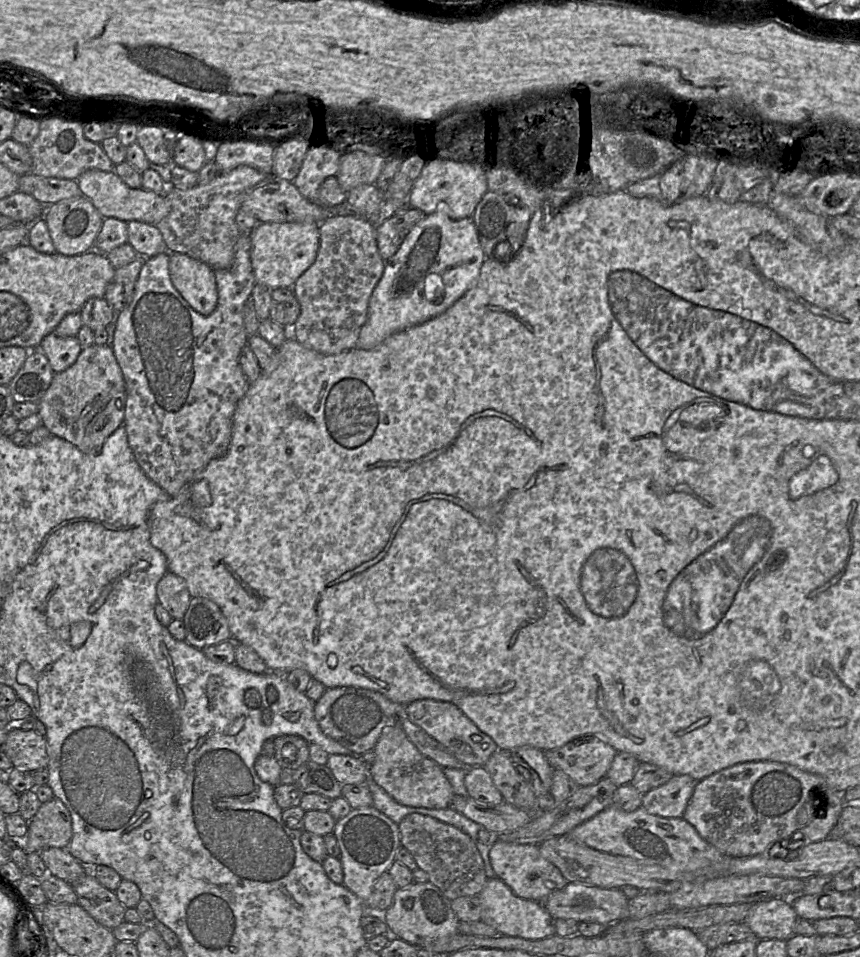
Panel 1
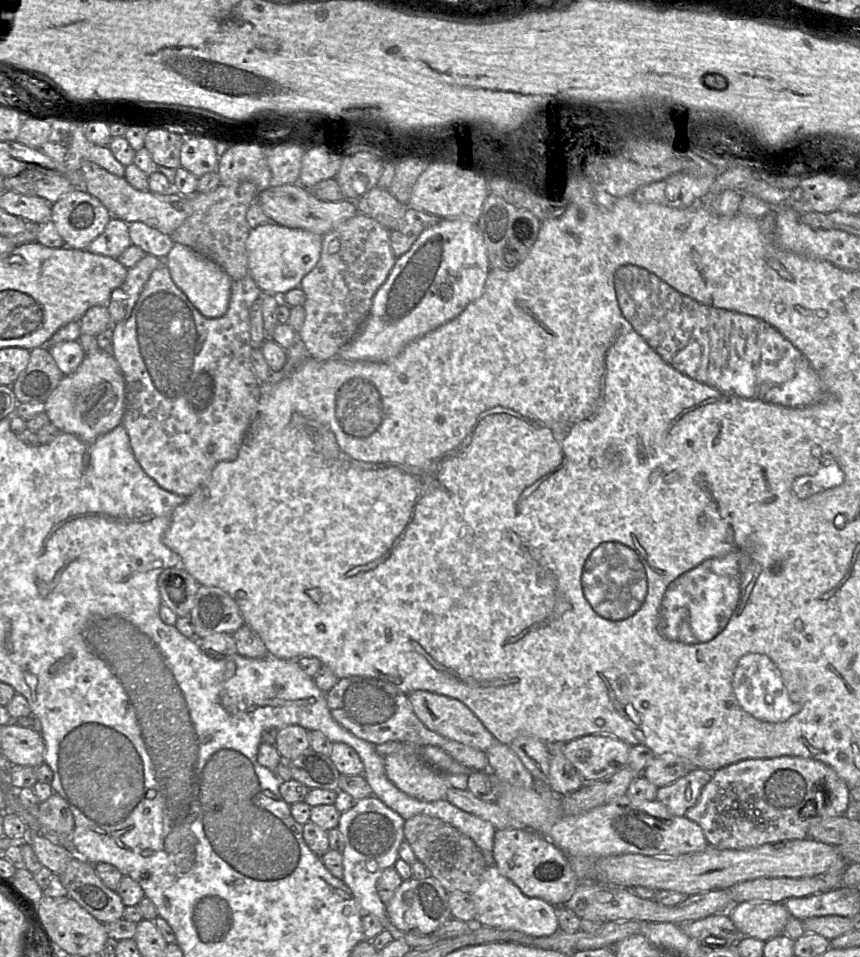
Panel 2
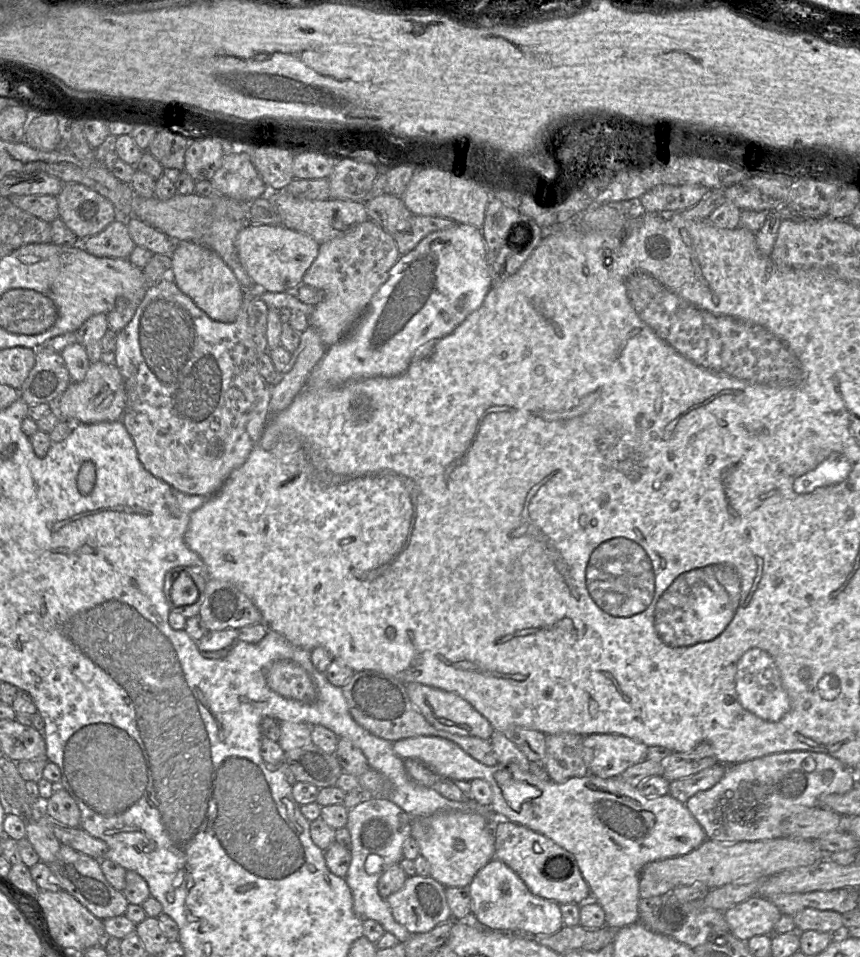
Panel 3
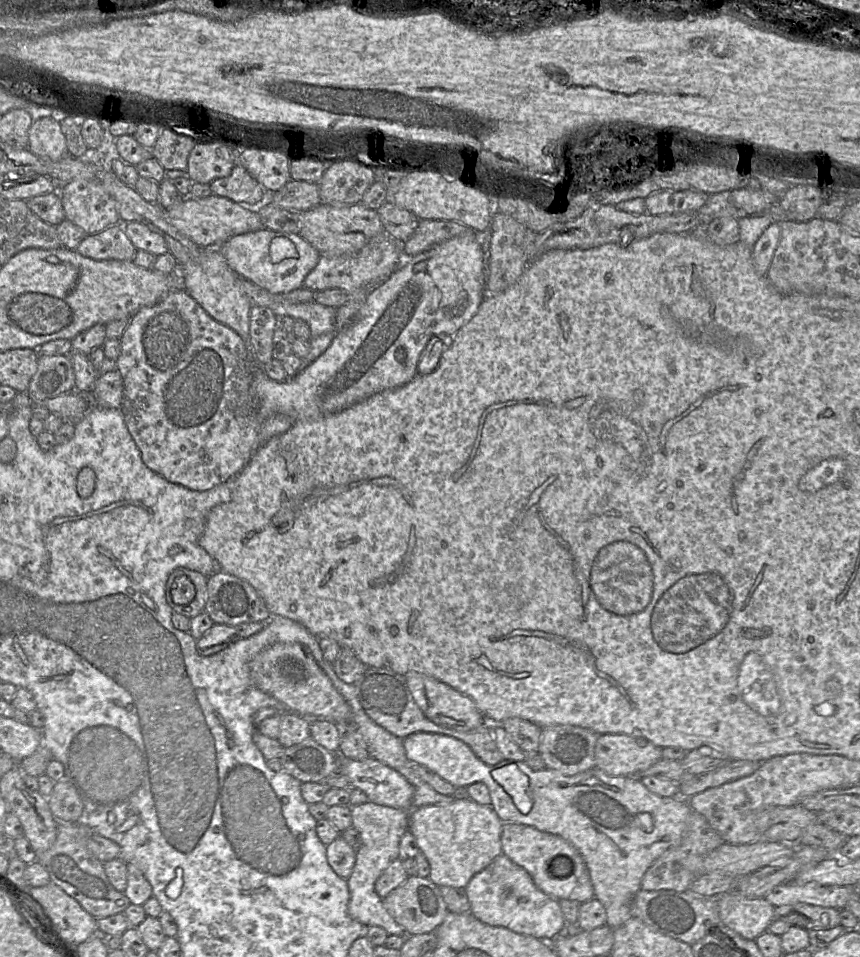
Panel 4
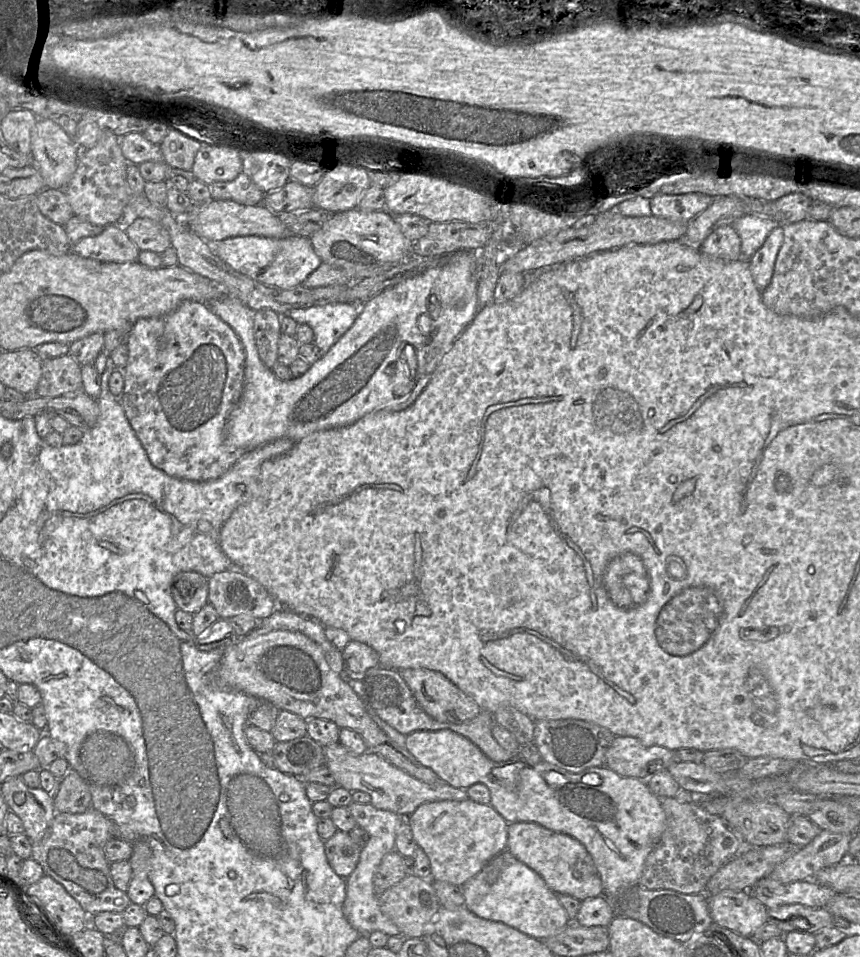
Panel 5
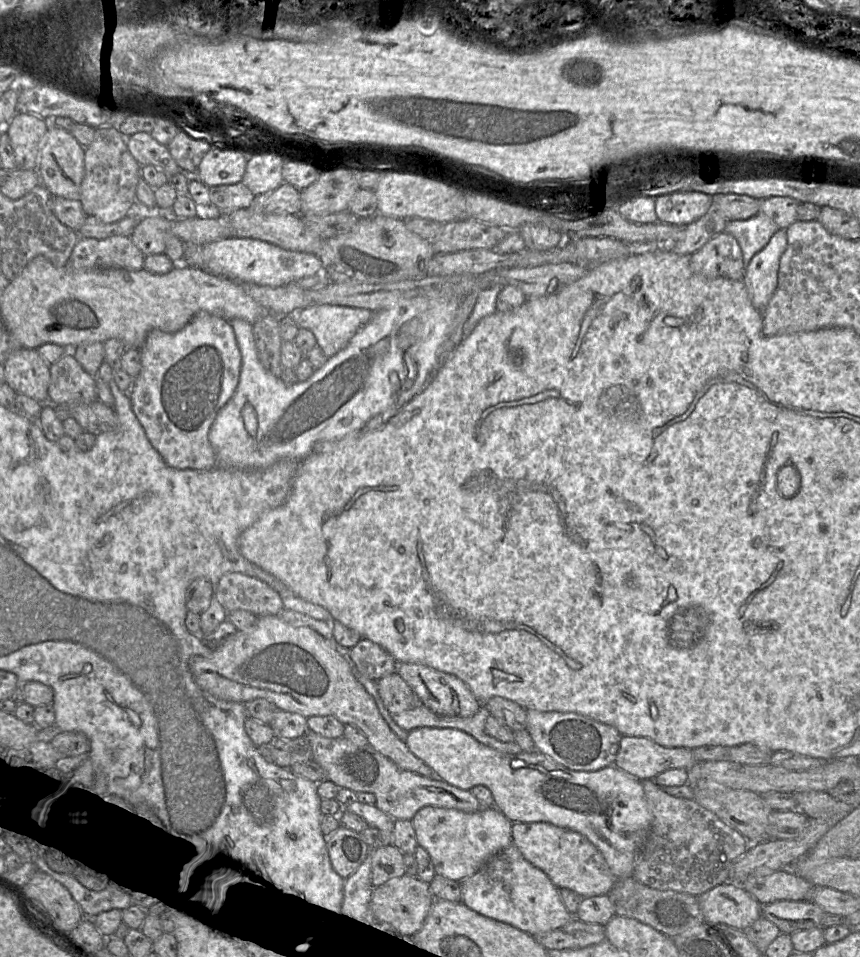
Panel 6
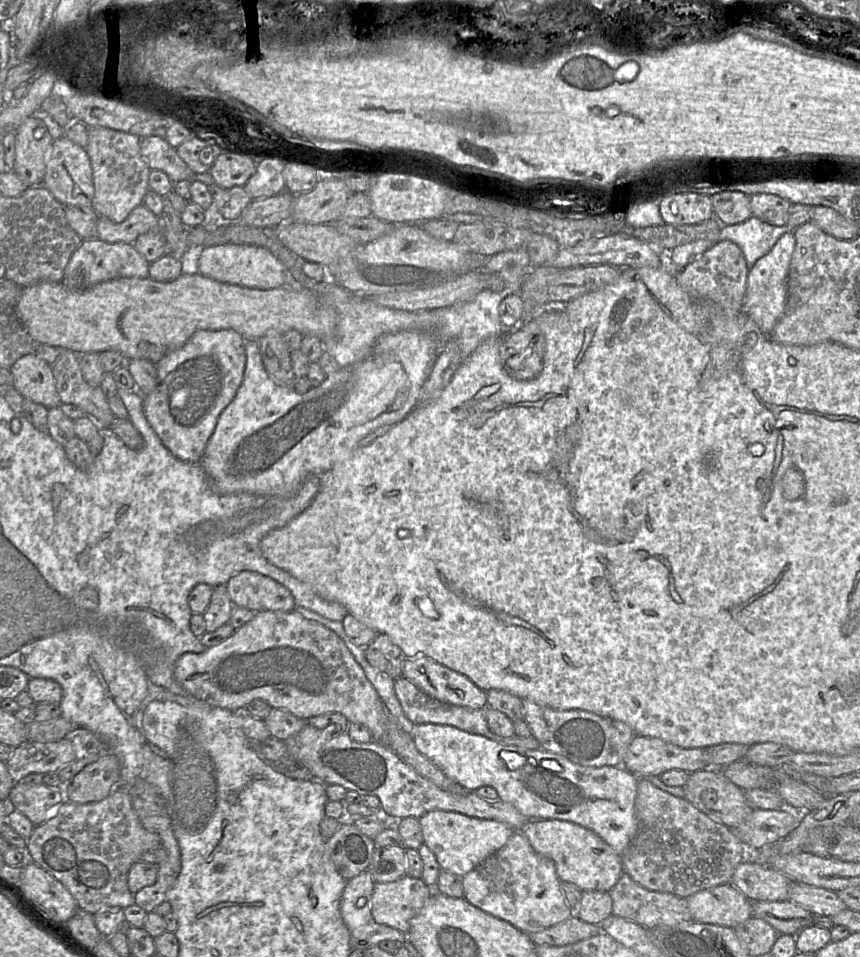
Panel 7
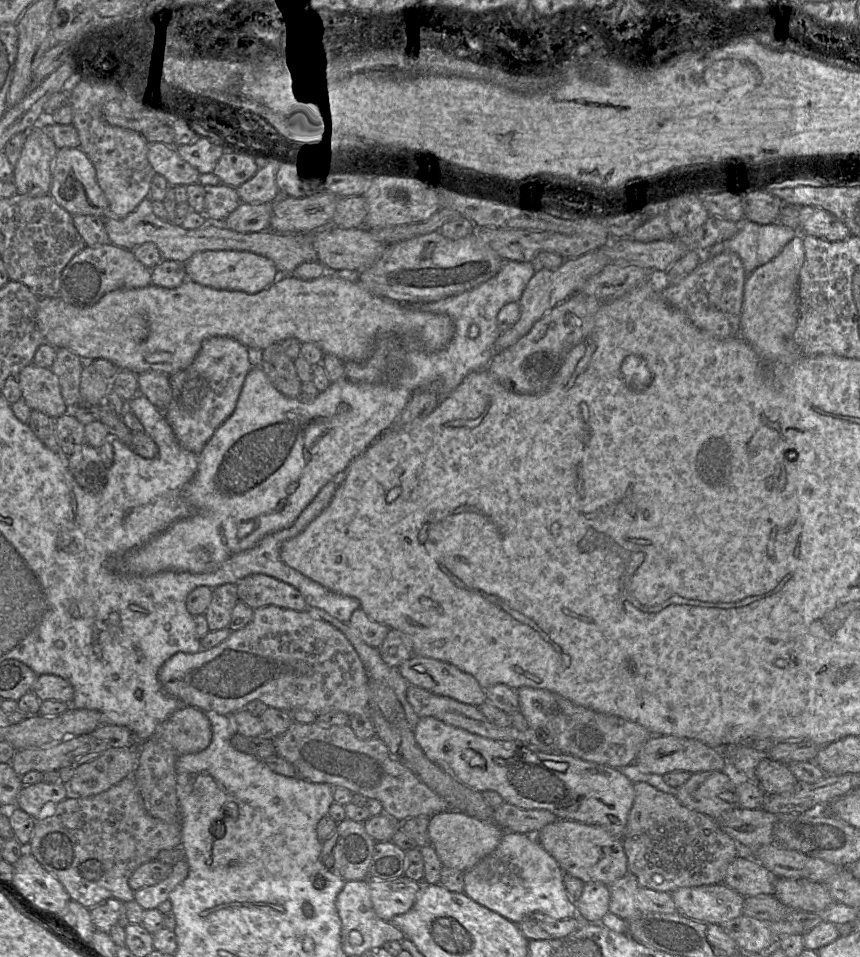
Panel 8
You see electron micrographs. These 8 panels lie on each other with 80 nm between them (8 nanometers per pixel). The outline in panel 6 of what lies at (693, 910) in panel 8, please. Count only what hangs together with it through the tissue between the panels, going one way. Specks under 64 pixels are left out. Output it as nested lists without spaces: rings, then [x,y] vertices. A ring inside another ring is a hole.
[[[726,882],[697,897],[703,920],[744,930],[762,916],[762,906],[741,885]]]

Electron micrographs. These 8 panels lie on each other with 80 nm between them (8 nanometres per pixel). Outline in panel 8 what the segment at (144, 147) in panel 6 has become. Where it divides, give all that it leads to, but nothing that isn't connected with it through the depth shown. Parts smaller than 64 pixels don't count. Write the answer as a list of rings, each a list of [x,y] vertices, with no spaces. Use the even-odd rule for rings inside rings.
[[[149,142],[147,157],[154,171],[162,175],[169,185],[190,185],[199,182],[200,173],[181,158],[176,145]]]

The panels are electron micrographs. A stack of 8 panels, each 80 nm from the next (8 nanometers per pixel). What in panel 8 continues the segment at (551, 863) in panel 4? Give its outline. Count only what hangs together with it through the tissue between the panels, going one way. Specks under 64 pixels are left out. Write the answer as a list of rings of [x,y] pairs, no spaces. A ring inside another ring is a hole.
[[[557,820],[544,826],[535,838],[555,859],[564,874],[574,876],[584,883],[601,882],[610,886],[628,873],[622,837],[611,834],[601,826]]]

